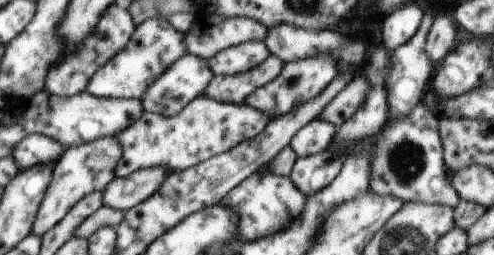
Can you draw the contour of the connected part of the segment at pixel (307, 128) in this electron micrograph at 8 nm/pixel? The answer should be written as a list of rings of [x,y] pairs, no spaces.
[[[316,117],[296,132],[289,142],[290,148],[298,157],[318,154],[327,148],[336,132],[336,125],[325,121],[322,117]]]

